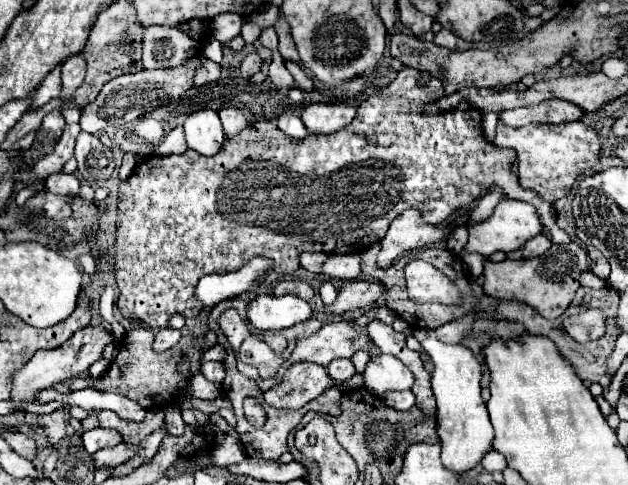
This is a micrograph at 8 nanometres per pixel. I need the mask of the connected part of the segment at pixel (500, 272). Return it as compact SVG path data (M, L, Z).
M570 241L570 243L552 243L552 247L534 259L520 259L520 261L510 261L504 259L500 263L492 263L486 261L484 265L484 293L494 297L494 299L508 299L508 301L520 301L520 303L528 303L530 307L534 307L540 315L544 315L544 319L558 319L566 307L570 305L570 301L574 299L580 283L580 275L584 271L588 271L588 253L586 249L578 243L578 241Z

